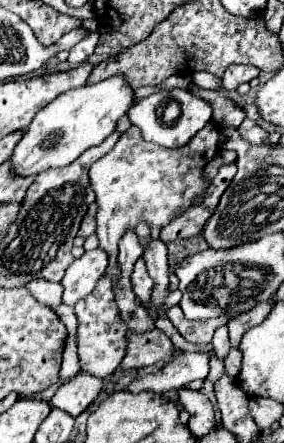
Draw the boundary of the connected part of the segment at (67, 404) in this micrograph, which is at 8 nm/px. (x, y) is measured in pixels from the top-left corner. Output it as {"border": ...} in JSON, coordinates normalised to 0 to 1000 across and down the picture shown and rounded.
{"border":[[[275,840],[246,862],[204,876],[176,912],[268,944],[345,898],[352,880],[359,880],[352,853],[303,849],[303,840]]]}

